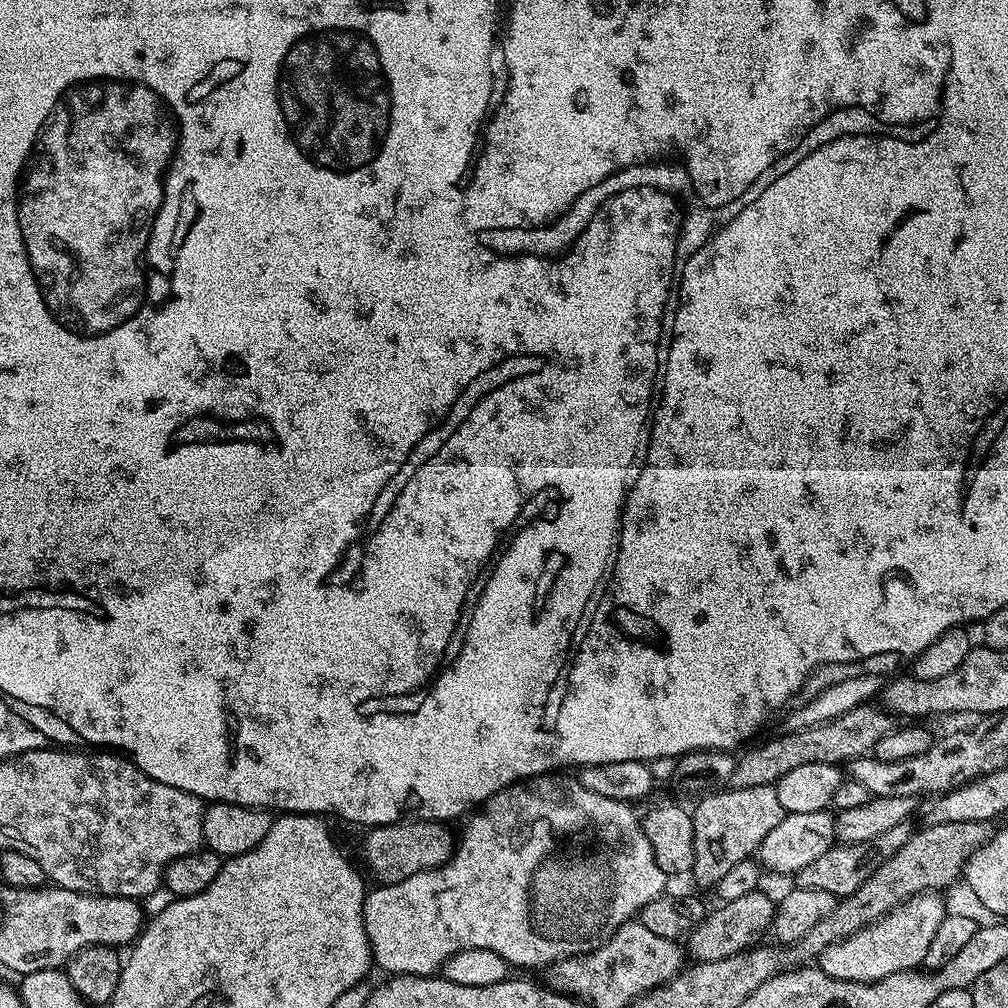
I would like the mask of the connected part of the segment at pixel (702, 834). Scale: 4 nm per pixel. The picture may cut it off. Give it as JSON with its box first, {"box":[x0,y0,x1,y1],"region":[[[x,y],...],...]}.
{"box":[691,784,786,886],"region":[[[770,784],[709,792],[707,796],[699,797],[695,804],[691,813],[696,858],[691,875],[696,876],[698,883],[708,886],[722,882],[733,866],[749,859],[759,849],[762,838],[766,838],[786,815],[782,802],[778,802],[775,787]]]}

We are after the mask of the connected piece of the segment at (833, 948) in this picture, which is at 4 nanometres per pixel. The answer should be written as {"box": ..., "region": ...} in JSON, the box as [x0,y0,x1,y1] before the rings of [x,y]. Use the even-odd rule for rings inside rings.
{"box":[818,891,946,984],"region":[[[939,891],[918,894],[904,904],[900,904],[894,910],[890,910],[885,916],[878,918],[870,926],[850,934],[844,940],[839,940],[830,946],[826,946],[826,950],[818,958],[819,968],[826,974],[830,974],[832,978],[842,978],[843,980],[862,982],[863,984],[881,980],[890,974],[919,969],[926,958],[926,950],[930,950],[930,941],[934,939],[934,934],[938,930],[938,926],[942,926],[946,915],[944,900],[940,896],[943,895]]]}

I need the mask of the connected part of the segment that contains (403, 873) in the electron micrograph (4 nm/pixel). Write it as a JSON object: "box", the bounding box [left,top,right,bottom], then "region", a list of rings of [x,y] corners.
{"box":[364,821,454,884],"region":[[[400,821],[394,824],[375,825],[364,842],[364,860],[369,870],[379,879],[379,883],[397,884],[411,874],[420,873],[422,869],[437,868],[452,856],[454,834],[441,821]]]}

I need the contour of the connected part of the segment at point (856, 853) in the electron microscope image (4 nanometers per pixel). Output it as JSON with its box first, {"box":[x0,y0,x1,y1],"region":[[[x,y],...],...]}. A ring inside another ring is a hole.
{"box":[794,823,913,898],"region":[[[911,823],[899,824],[886,830],[886,834],[878,834],[878,838],[870,838],[870,842],[857,844],[837,842],[830,850],[826,850],[826,854],[820,855],[815,862],[810,862],[810,866],[802,866],[802,870],[794,877],[795,887],[826,890],[826,894],[834,894],[837,898],[854,894],[858,886],[862,886],[882,866],[882,862],[894,858],[894,854],[902,850],[902,846],[912,837],[913,831]]]}

